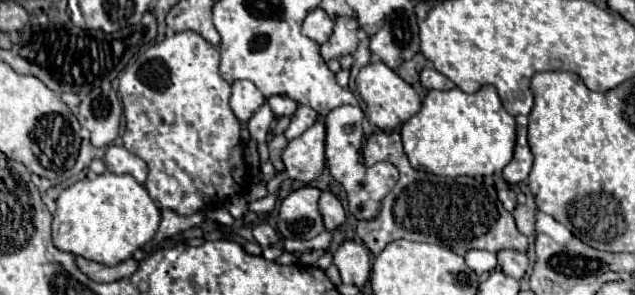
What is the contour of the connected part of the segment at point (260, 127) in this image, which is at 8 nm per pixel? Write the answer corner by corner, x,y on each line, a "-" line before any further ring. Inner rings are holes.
268,104
260,106
260,110
248,120
248,132
250,138
258,144
258,154
260,154
260,162
266,164
268,162
268,148
266,148
266,138
268,138
268,130
270,130
270,122
272,122
272,110

